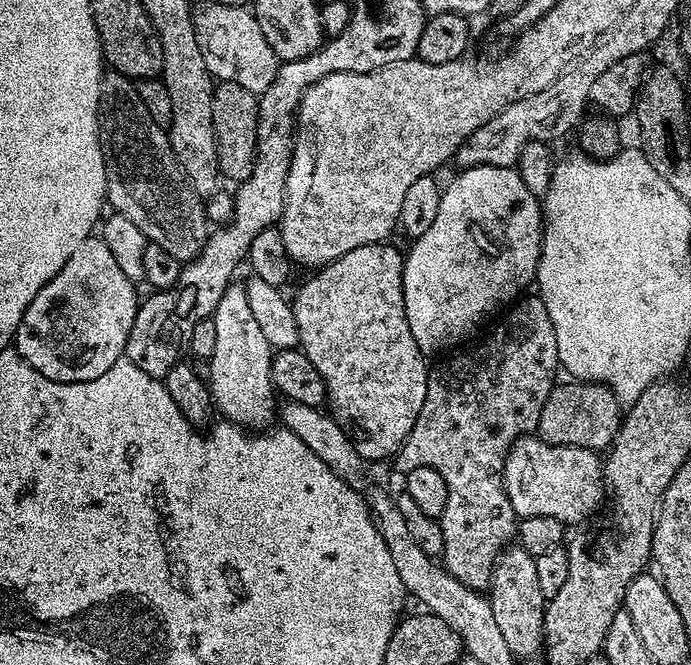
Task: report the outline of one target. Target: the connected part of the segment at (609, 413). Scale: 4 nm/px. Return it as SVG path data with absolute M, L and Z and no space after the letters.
M573 379L571 383L557 383L550 390L546 402L542 402L542 414L536 427L539 439L558 446L573 444L579 448L607 449L615 438L616 431L620 429L622 412L617 401L602 384L577 379Z

